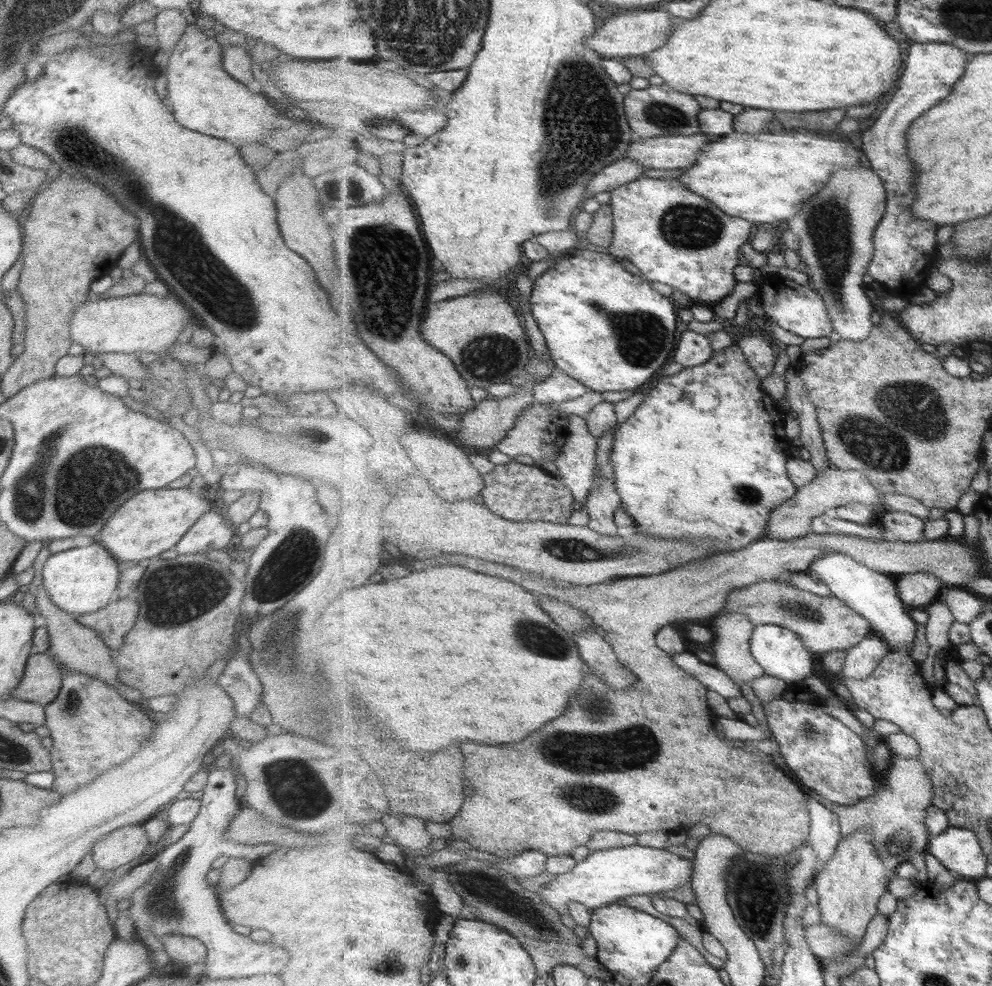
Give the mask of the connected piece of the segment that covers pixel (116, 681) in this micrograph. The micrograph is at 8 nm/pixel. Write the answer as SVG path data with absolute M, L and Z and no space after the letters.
M39 585L36 588L36 595L34 605L40 610L40 615L46 618L46 628L50 636L50 646L52 653L57 656L65 668L68 668L76 673L82 673L96 677L110 685L110 687L120 690L122 680L118 676L118 669L120 669L115 660L112 658L112 650L102 640L102 637L94 629L90 629L74 620L71 613L66 612L60 607L56 606L50 593L44 589L44 585Z

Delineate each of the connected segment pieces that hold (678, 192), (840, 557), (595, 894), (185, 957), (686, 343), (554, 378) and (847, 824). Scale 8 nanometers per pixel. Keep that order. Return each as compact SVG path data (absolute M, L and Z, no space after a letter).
M642 178L612 192L610 204L616 214L616 231L611 254L617 260L629 260L651 281L662 282L687 294L695 305L712 308L726 300L738 286L736 268L744 264L742 246L756 233L756 223L734 218L704 196L690 190L679 178Z
M832 553L817 559L811 567L812 571L826 581L834 595L868 618L874 631L884 636L894 651L914 648L914 642L918 638L918 622L912 618L908 604L900 595L899 583L891 580L885 573L865 566L850 555Z
M640 844L606 848L606 850L591 852L571 871L556 875L556 879L550 881L540 894L560 915L568 915L571 912L570 906L574 902L583 903L595 910L619 903L624 898L636 896L636 894L647 894L653 897L668 890L676 890L688 883L692 884L694 873L696 873L696 860L687 860L665 848Z
M168 936L162 940L171 960L187 966L202 964L207 957L207 947L196 938L188 936Z
M688 329L683 333L681 341L678 343L675 360L685 368L700 366L710 362L714 352L712 342L706 334L700 334Z
M557 370L544 382L536 384L534 393L536 393L538 402L548 404L579 399L588 393L592 393L592 391L596 390L588 388L588 386L572 375Z
M892 753L890 766L882 773L884 776L879 780L880 788L876 790L876 794L868 796L856 806L840 806L807 786L803 788L810 797L816 796L816 800L820 800L840 816L843 836L854 834L862 828L870 828L876 838L880 858L883 858L886 866L895 873L899 866L908 862L914 854L923 853L931 845L931 830L928 828L927 818L928 811L935 804L936 786L928 766L918 756L903 757Z

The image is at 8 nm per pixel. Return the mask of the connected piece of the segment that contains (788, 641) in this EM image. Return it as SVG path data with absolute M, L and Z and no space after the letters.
M776 625L756 627L752 650L758 662L766 669L766 674L784 679L790 684L803 684L808 676L814 674L813 653L803 641L803 638L793 630Z

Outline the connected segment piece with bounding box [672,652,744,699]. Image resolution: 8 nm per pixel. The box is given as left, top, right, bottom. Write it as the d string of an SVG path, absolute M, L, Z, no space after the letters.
M682 652L682 654L672 654L676 659L676 663L687 670L692 676L699 678L700 682L706 684L710 690L715 690L726 699L740 698L744 696L742 688L732 676L720 667L706 663L698 657L698 655L690 652Z

